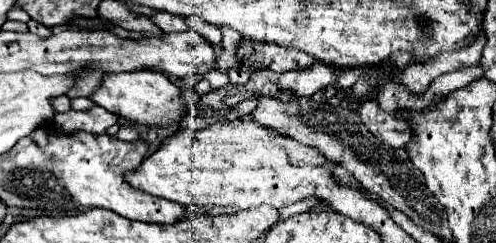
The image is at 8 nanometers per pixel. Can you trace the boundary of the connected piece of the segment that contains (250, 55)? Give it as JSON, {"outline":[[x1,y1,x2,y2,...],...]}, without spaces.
{"outline":[[241,37,237,45,235,59,249,73,259,71,259,69,285,73,285,71,305,69,315,61,311,55,289,51,285,47,277,47,275,43,253,43,253,39,245,39,245,37]]}

